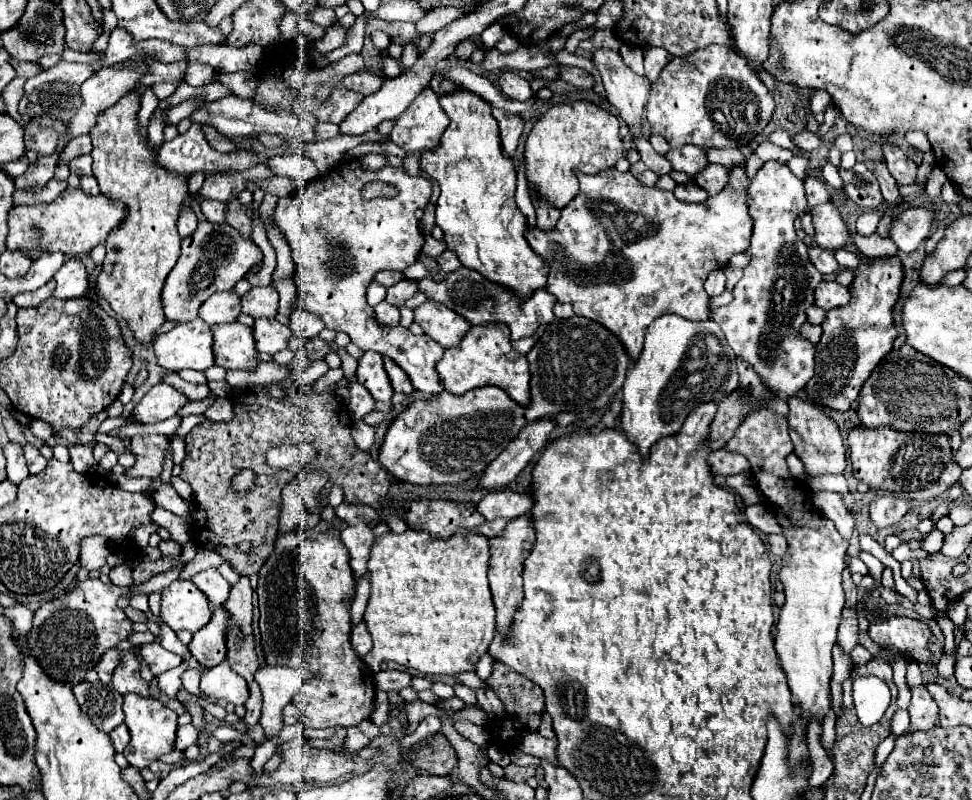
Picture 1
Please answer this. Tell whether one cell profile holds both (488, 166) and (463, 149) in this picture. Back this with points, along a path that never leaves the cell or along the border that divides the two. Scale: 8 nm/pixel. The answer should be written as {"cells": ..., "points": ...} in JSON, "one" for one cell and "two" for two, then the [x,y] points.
{"cells":"one","points":[[486,162],[464,140]]}

